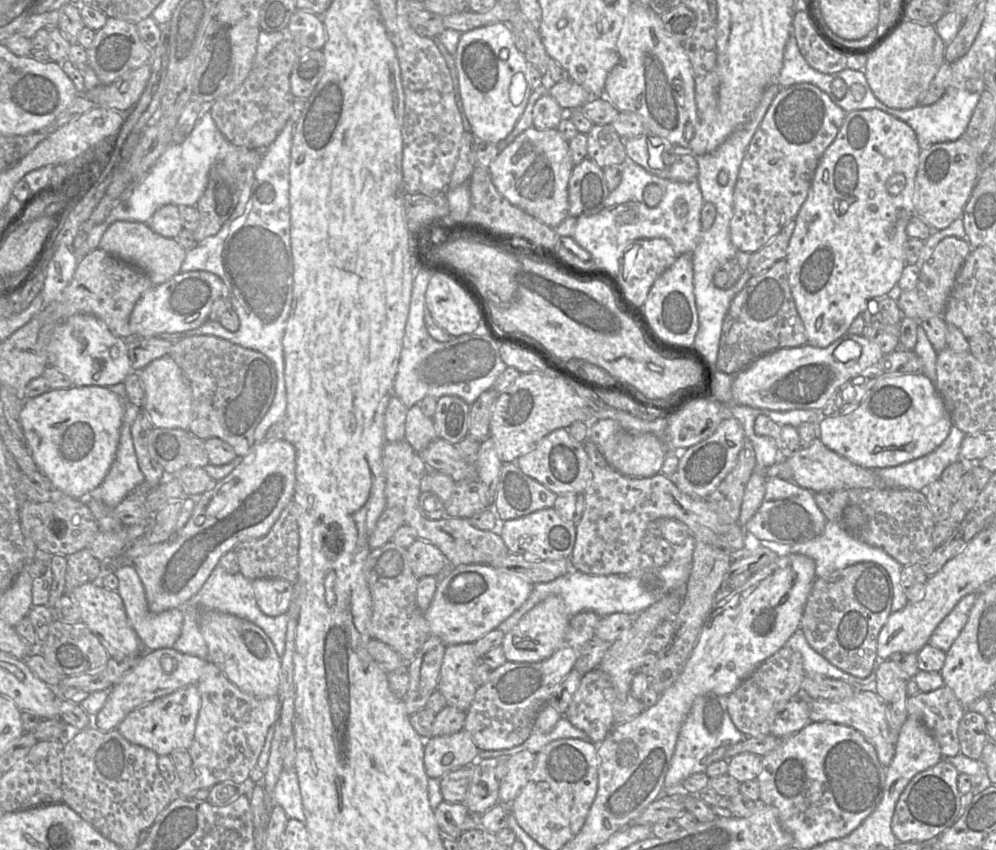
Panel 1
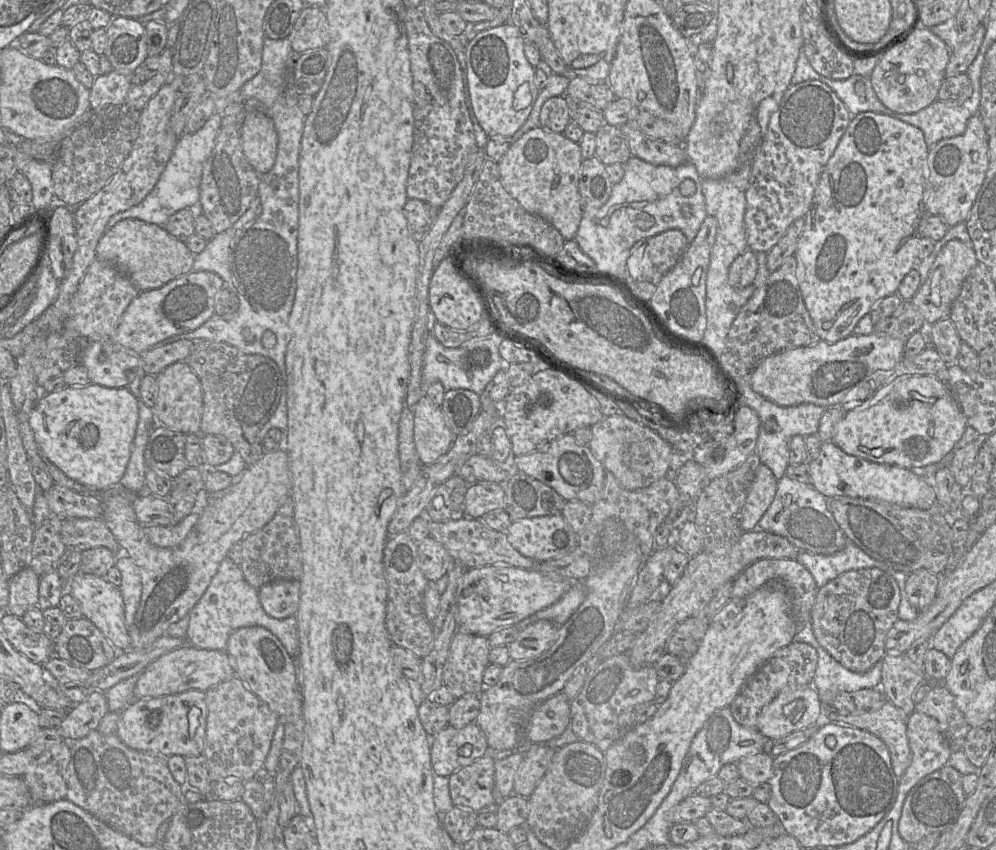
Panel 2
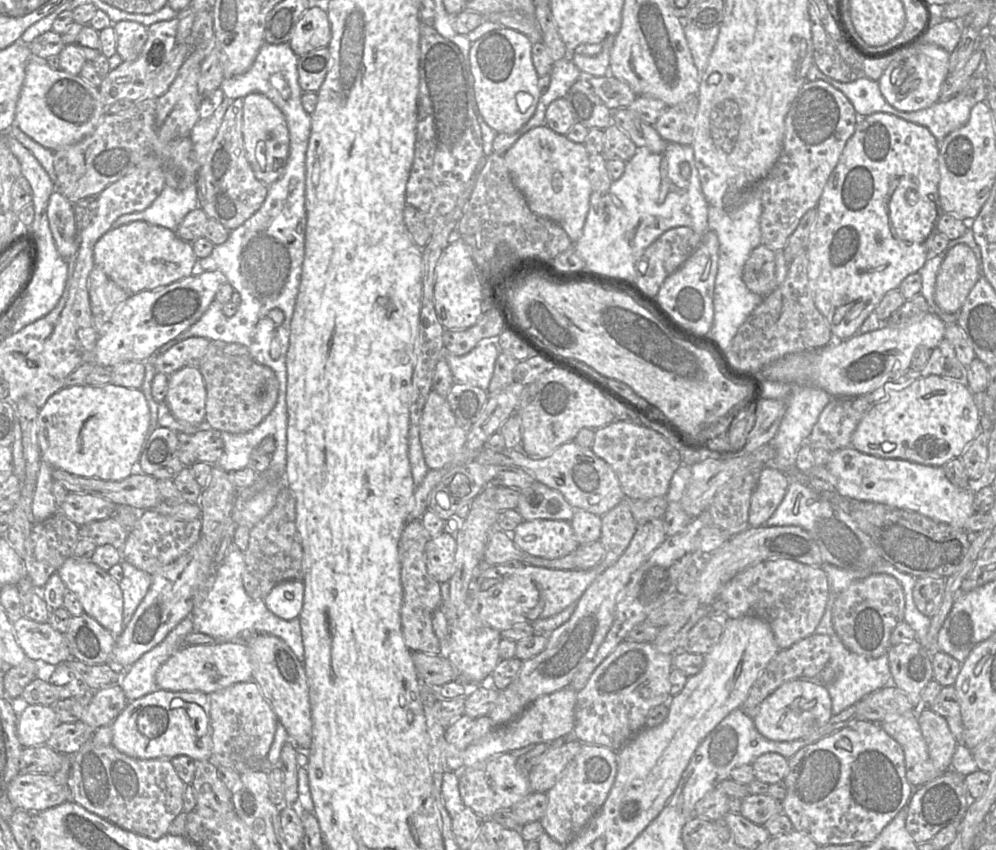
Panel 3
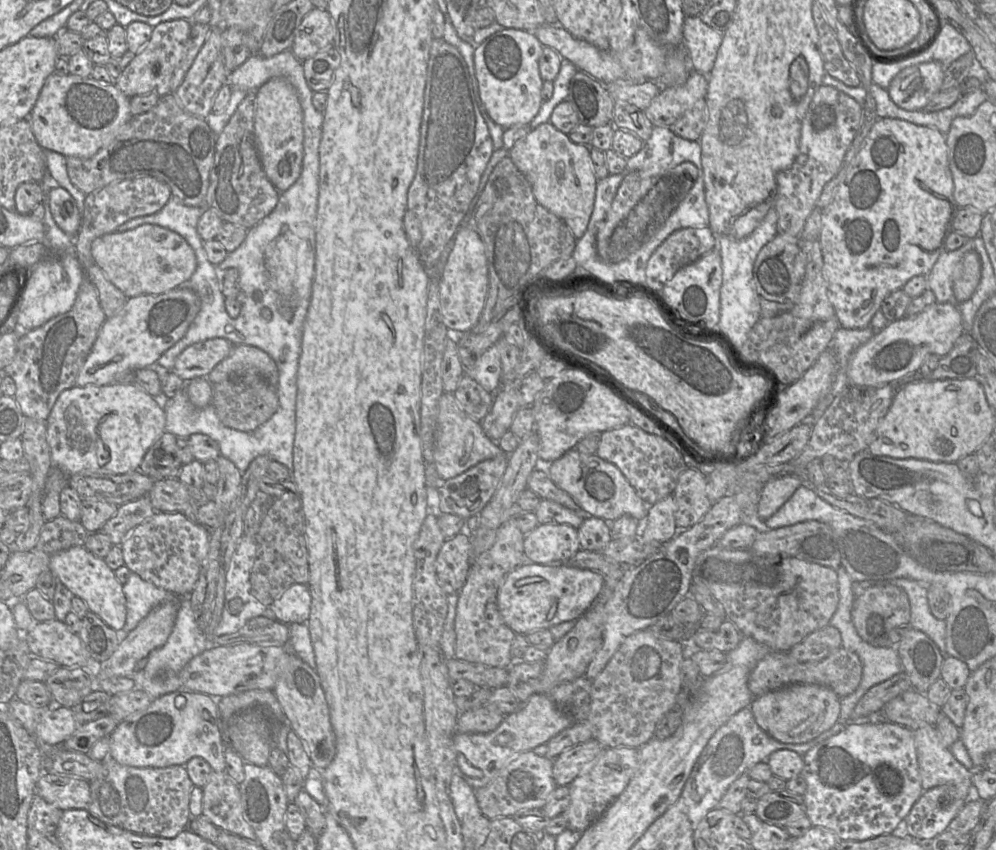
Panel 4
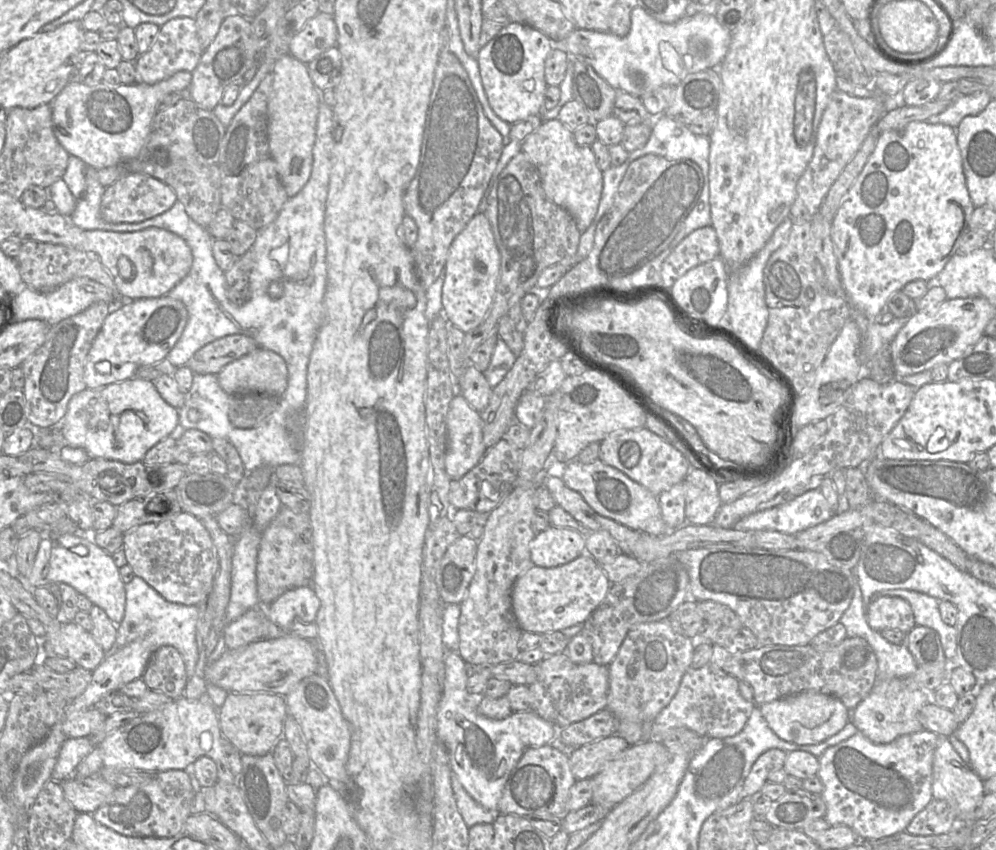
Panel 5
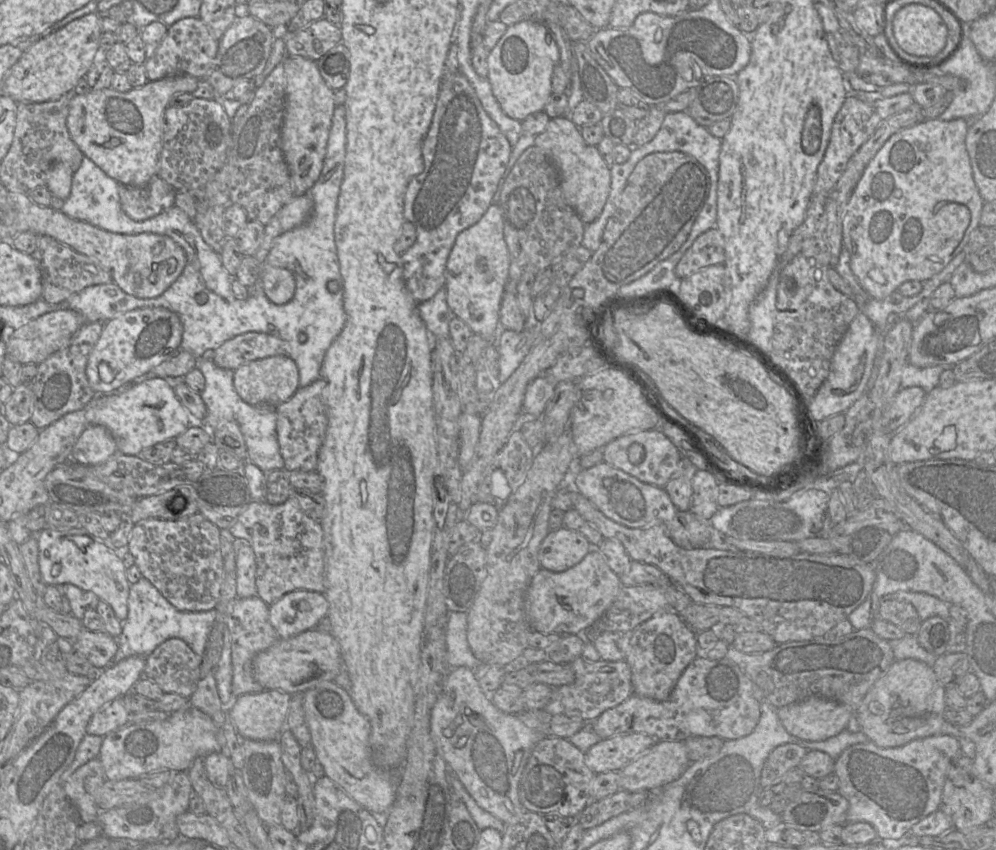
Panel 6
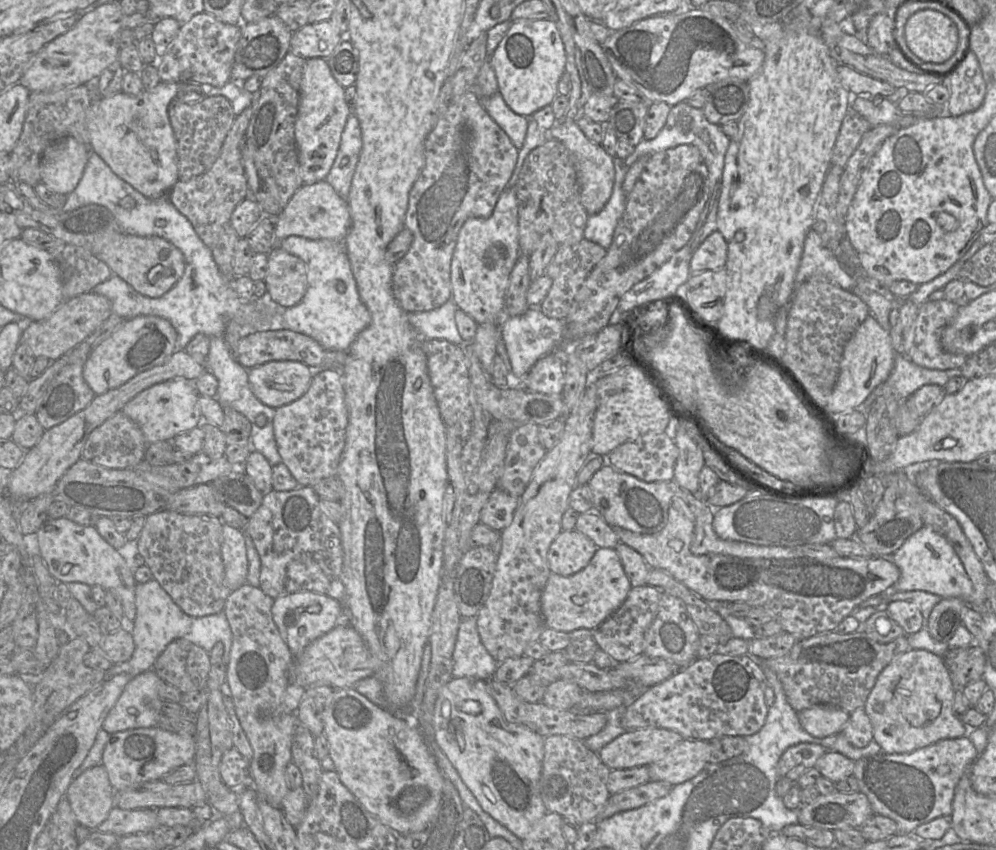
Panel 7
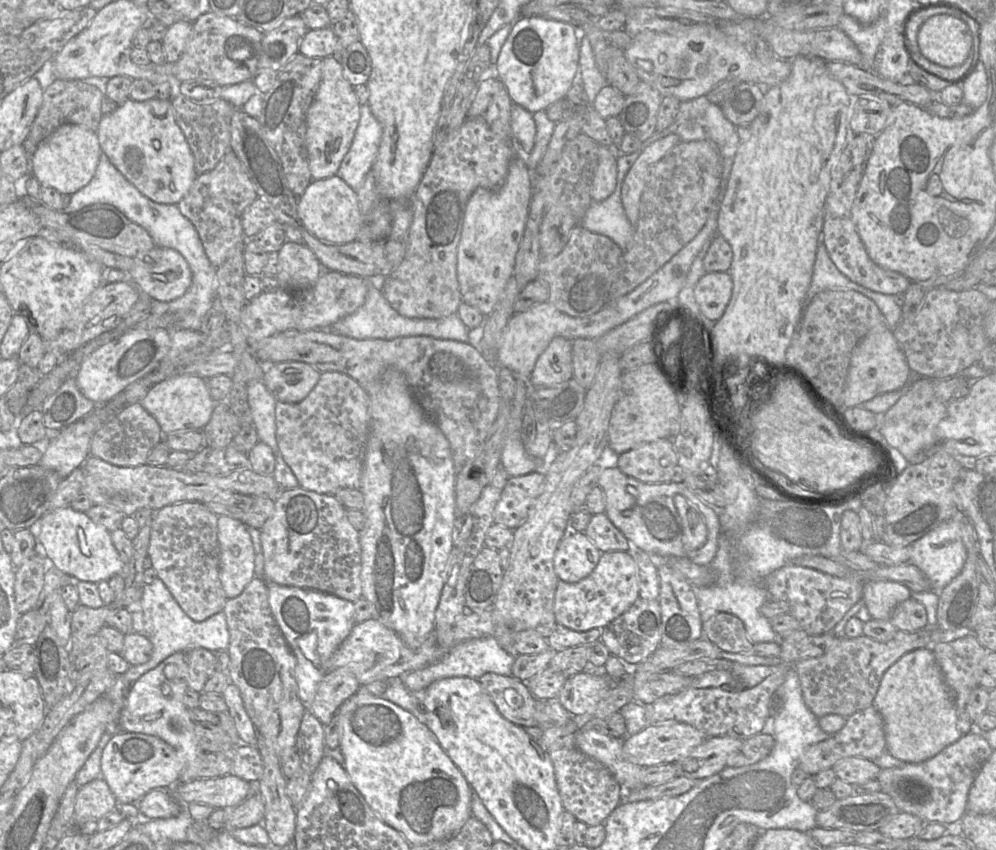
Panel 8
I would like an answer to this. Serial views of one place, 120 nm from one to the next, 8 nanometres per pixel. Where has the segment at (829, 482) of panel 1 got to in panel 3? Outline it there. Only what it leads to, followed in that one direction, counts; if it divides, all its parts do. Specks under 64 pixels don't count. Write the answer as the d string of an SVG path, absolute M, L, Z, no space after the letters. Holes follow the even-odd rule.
M848 446L832 452L826 468L836 479L836 492L844 498L914 511L962 530L968 518L975 513L975 492L951 483L943 467L927 466L902 459L880 458Z

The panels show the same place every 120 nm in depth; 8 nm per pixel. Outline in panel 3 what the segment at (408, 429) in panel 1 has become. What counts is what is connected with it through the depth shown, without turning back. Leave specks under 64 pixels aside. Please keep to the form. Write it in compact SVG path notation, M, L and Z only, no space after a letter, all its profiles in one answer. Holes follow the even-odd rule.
M431 391L419 422L419 437L429 470L449 465L463 449L467 430L457 424L446 397Z

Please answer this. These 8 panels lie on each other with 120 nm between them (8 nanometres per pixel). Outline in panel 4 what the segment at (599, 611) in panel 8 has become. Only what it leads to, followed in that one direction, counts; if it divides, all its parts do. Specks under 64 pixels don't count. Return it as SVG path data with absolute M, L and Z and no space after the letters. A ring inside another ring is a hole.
M526 561L506 576L498 591L498 607L505 623L516 634L526 635L577 620L594 604L604 583L605 577L601 573L589 569Z

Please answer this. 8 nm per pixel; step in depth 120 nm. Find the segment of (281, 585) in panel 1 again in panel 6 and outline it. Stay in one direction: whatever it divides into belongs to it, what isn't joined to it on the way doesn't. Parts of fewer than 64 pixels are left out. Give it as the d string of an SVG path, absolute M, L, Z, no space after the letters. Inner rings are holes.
M294 590L269 607L269 621L281 639L315 629L329 611L329 603L321 593Z

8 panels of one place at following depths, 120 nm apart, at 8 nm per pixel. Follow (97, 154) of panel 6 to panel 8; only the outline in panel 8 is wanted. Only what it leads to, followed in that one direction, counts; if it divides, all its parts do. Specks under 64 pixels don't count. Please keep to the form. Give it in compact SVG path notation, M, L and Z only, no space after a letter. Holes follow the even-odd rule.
M129 98L123 104L119 104L113 112L102 116L96 134L102 152L115 168L144 196L156 203L177 205L198 176L194 166L194 156L176 123L170 100L152 98L137 102Z

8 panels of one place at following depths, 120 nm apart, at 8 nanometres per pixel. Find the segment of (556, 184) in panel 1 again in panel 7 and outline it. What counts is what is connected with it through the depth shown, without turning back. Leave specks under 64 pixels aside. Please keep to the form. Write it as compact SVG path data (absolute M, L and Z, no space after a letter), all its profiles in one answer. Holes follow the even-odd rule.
M574 120L557 121L548 131L549 138L560 141L569 151L580 189L580 202L588 215L598 213L608 202L615 181L614 158L601 144L589 140Z

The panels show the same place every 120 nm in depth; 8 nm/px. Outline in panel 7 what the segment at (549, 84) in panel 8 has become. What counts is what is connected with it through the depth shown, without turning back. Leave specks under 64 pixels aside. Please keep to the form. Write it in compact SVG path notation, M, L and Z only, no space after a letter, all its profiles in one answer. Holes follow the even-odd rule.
M518 19L497 46L490 62L496 73L498 93L508 107L518 115L531 117L551 105L558 95L558 82L565 72L566 54L554 21Z

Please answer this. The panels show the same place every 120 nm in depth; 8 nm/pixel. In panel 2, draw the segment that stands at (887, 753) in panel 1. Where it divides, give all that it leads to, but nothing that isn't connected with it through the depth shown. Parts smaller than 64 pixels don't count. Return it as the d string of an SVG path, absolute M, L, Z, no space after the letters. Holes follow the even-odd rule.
M889 701L862 714L841 715L836 712L824 707L821 721L849 725L874 734L887 746L895 775L900 778L905 773L912 760L907 737L909 715Z

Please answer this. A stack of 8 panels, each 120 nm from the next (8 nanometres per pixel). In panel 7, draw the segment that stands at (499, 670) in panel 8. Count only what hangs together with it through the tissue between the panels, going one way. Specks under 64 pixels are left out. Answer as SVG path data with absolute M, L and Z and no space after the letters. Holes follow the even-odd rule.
M476 616L462 618L453 651L453 678L472 677L486 681L493 678L498 665L481 641Z

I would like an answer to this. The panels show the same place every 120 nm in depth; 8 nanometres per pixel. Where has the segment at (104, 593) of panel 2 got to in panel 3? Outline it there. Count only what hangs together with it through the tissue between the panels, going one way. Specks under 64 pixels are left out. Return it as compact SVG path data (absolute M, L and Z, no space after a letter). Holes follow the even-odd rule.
M69 557L57 573L67 591L75 594L83 607L84 613L94 618L115 637L121 634L123 626L123 594L118 582L110 574L88 559Z

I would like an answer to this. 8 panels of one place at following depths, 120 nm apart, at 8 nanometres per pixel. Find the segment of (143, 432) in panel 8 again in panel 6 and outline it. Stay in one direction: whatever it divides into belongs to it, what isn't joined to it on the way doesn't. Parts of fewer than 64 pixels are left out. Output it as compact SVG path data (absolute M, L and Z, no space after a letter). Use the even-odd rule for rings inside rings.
M90 425L73 446L71 459L79 464L92 466L107 461L118 452L111 432L102 425Z

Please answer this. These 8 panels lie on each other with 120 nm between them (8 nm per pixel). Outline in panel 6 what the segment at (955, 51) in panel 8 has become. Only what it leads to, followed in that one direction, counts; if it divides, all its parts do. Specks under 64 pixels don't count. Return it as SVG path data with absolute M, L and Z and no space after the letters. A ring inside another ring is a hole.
M907 4L893 19L894 37L902 50L916 57L935 57L946 46L948 30L931 7Z

